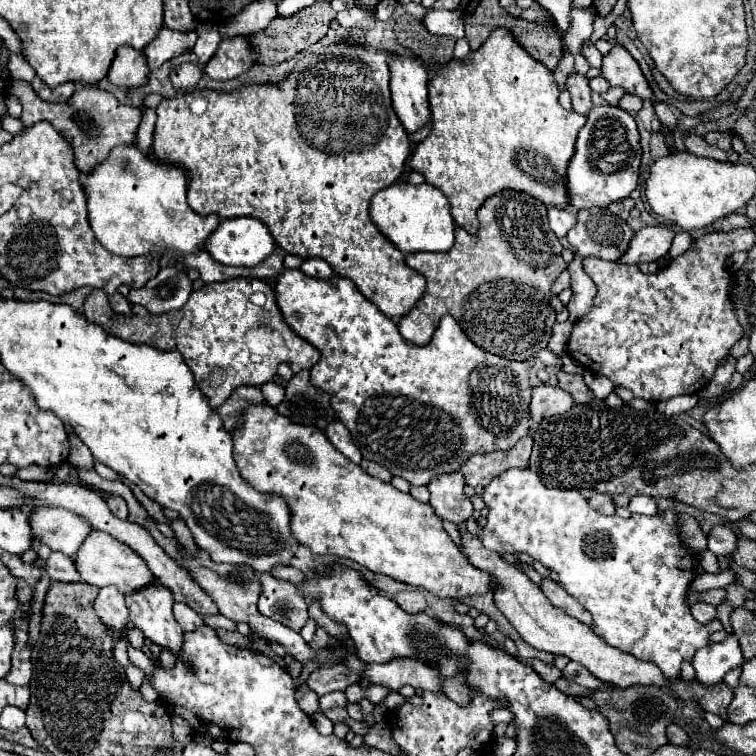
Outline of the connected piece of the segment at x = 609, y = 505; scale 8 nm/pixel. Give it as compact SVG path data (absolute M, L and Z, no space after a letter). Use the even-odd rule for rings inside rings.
M593 495L591 499L587 499L587 503L589 503L589 507L593 507L595 511L599 511L603 515L615 513L615 505L613 505L611 497L607 497L607 495Z

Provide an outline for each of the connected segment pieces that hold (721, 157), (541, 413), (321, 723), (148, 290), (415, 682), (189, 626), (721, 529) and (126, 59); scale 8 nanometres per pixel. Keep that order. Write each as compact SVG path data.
M687 135L687 141L685 141L685 147L687 151L699 155L699 157L709 157L709 159L715 159L715 161L727 161L727 163L737 163L739 161L739 153L735 151L723 151L719 147L713 147L709 143L705 143L703 137L699 135Z
M539 385L533 389L533 399L531 399L531 421L539 423L545 417L551 415L561 415L567 413L575 405L573 397L569 397L563 389L551 387L551 385Z
M321 711L313 713L313 715L311 715L311 721L313 721L313 725L319 729L321 735L331 735L331 733L333 733L333 723L331 723Z
M165 267L147 281L141 289L133 287L119 287L117 289L129 303L143 305L149 313L161 315L173 309L179 309L185 305L185 301L191 295L191 281L183 271L177 271L173 267Z
M415 659L389 661L383 665L365 663L361 679L369 679L373 685L387 687L395 693L399 693L399 689L405 685L411 685L413 689L429 689L433 693L443 693L441 679L433 673L433 669Z
M183 603L173 605L173 615L175 615L175 619L183 631L195 631L195 629L205 625L203 617L199 613L195 613L189 605L183 605Z
M715 525L709 533L709 549L715 555L723 555L723 557L735 555L737 543L739 543L739 539L727 525Z
M131 47L117 49L117 55L111 63L107 79L115 87L127 87L127 89L145 85L149 79L149 67L143 51L137 51Z

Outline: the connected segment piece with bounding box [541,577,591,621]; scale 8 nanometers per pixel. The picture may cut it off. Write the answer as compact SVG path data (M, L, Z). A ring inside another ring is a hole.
M543 577L541 591L543 591L545 597L551 601L553 607L563 609L567 615L571 615L571 617L575 617L575 619L579 619L579 621L591 621L591 615L589 615L571 595L567 595L565 589L563 589L557 581L553 581L553 579L549 579L549 577Z

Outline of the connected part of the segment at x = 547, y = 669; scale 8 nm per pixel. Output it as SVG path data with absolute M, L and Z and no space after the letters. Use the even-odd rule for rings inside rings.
M531 661L531 667L541 675L543 681L547 683L553 683L557 677L561 677L561 671L555 667L555 665L547 665L543 661Z

